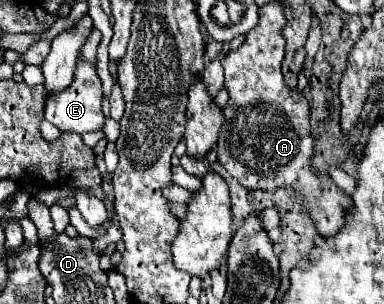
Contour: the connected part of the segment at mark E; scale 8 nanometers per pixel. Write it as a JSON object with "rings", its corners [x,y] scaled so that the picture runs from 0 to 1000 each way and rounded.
{"rings":[[[203,197],[198,237],[193,237],[193,270],[182,289],[172,289],[156,309],[141,309],[120,329],[120,395],[135,401],[151,428],[161,434],[245,434],[260,428],[271,408],[271,375],[266,375],[266,270],[245,230],[240,211]]]}

